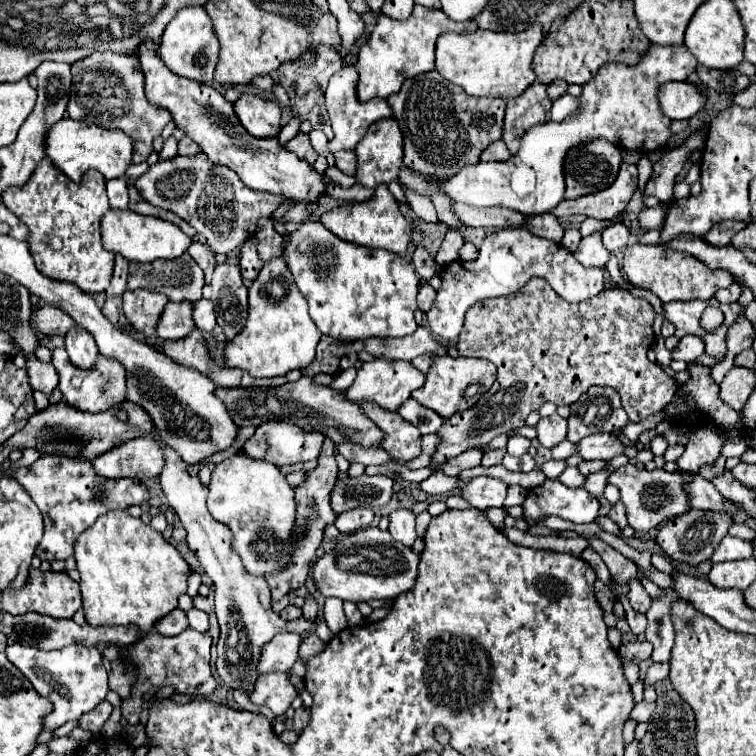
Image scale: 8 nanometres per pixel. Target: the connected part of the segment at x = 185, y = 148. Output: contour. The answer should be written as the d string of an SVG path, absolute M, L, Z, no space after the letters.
M184 136L184 138L178 142L178 154L180 154L180 156L194 156L194 154L198 154L198 150L200 150L200 148L196 148L196 142L190 140L188 136Z

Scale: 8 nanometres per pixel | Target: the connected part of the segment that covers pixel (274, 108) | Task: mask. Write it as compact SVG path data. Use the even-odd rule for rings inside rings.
M244 94L234 104L234 110L246 132L254 138L276 138L280 134L282 110L276 102Z

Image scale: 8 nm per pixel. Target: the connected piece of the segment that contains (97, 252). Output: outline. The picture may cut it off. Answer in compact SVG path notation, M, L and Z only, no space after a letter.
M44 158L36 170L32 172L30 180L24 184L24 188L6 188L2 202L10 212L14 212L26 226L28 226L28 246L30 254L38 266L38 270L52 278L52 280L62 280L62 282L72 282L86 294L98 294L104 292L110 284L112 270L114 270L114 254L104 250L102 240L100 240L100 218L104 212L110 208L106 192L104 192L104 176L100 172L91 169L88 170L82 180L76 184L68 180L48 158Z

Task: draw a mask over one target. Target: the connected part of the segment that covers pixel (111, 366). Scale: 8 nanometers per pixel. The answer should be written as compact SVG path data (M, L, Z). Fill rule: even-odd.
M54 348L52 364L56 366L56 372L60 376L58 388L62 390L64 400L74 408L80 408L84 412L104 412L126 402L126 368L122 368L118 360L110 360L98 354L96 364L92 368L80 370L68 360L68 352L64 352L64 348Z

